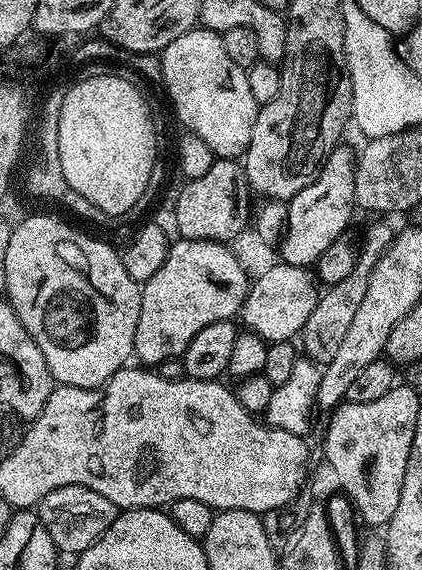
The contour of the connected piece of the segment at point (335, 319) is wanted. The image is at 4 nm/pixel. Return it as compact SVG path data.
M374 220L374 223L366 230L366 239L361 239L356 268L340 280L340 284L329 287L319 297L316 308L312 308L312 316L304 320L304 328L300 335L300 350L305 357L312 362L325 364L336 356L336 351L340 349L340 343L344 341L344 336L348 336L348 327L356 316L360 303L364 301L364 292L368 292L368 280L370 279L370 269L378 263L382 253L394 240L395 227L390 227L386 220Z

